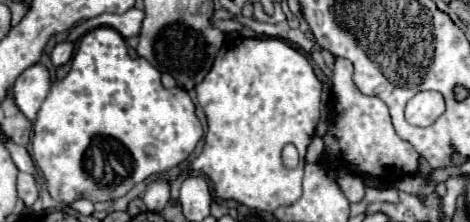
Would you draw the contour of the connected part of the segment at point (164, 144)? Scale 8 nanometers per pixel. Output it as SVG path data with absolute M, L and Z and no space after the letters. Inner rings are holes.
M96 28L90 30L88 34L82 36L80 46L72 58L72 68L68 72L68 76L64 80L56 80L50 88L48 98L42 102L42 108L38 112L38 118L34 122L34 138L32 138L32 160L34 164L42 170L44 178L46 178L46 186L50 196L56 202L62 204L72 204L78 198L88 198L92 202L104 202L104 200L114 200L124 196L132 186L144 182L148 176L152 174L164 174L170 168L182 164L184 160L188 160L188 156L196 150L196 144L200 142L200 138L204 136L204 128L202 122L196 116L196 106L192 102L192 98L188 96L188 92L182 86L174 86L174 88L164 88L160 82L160 72L146 60L146 58L130 58L128 50L126 50L126 42L124 38L114 30L114 28Z

